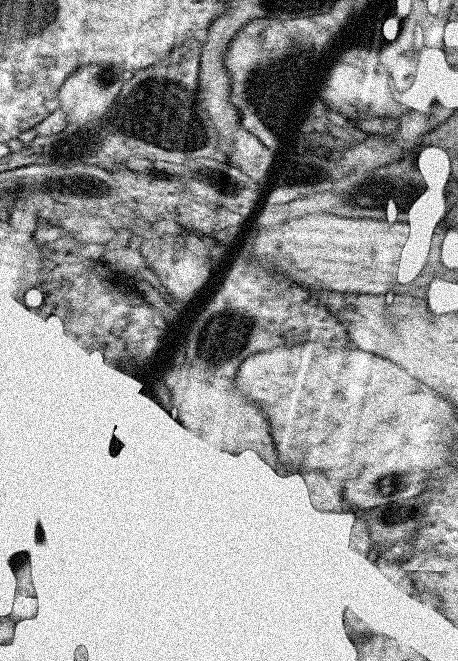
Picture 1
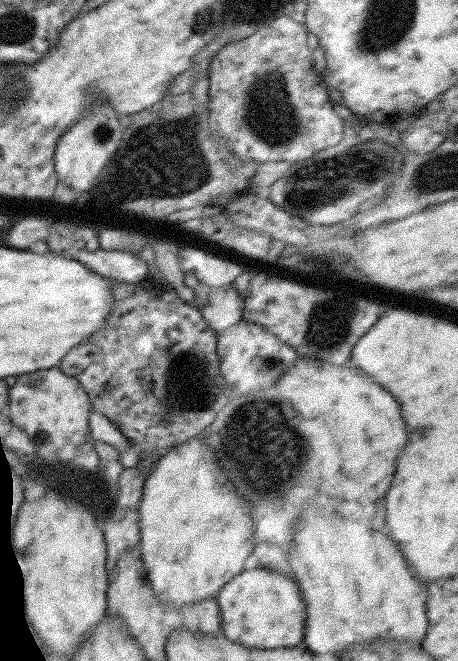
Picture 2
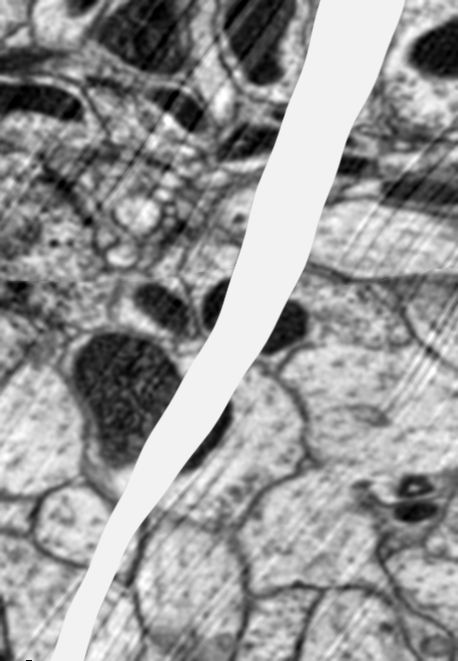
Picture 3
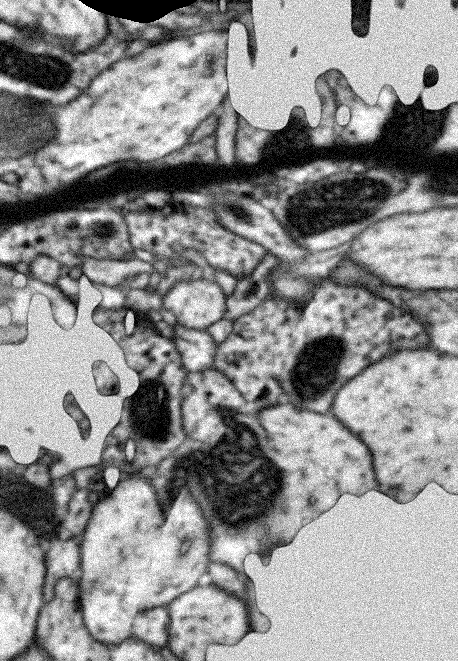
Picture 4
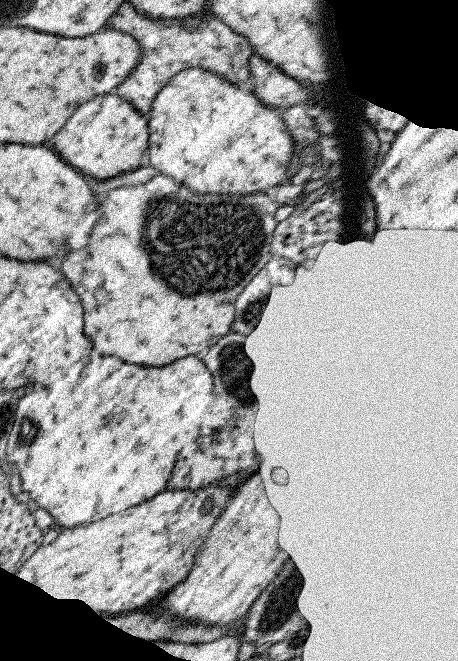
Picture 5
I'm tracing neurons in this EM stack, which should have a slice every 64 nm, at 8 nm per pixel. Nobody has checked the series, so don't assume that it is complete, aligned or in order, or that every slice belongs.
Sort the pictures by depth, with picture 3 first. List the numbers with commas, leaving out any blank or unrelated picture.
3, 5, 1, 4, 2

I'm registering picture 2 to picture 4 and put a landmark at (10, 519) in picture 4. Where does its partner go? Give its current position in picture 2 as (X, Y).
(63, 508)

